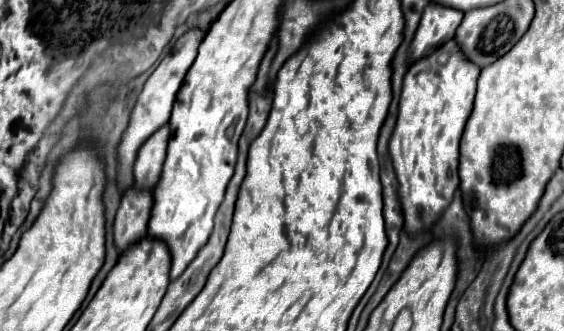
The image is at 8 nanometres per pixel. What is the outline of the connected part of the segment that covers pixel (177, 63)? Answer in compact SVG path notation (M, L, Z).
M194 27L194 29L188 29L174 45L172 53L166 55L160 65L154 69L154 73L148 77L140 97L138 97L138 103L130 115L130 125L122 137L122 143L118 147L118 155L120 155L120 169L118 169L118 185L122 189L128 189L132 183L134 183L134 177L132 177L132 165L136 161L136 153L138 149L142 147L142 143L152 135L156 133L168 119L170 119L170 113L172 113L172 103L174 103L174 97L184 81L184 75L186 71L190 69L190 65L194 63L196 55L198 55L198 47L204 39L206 31L200 29L200 27Z

